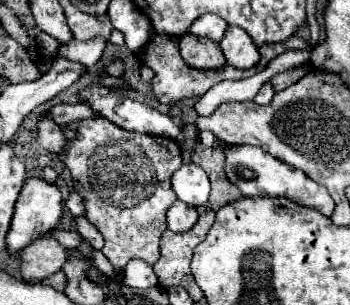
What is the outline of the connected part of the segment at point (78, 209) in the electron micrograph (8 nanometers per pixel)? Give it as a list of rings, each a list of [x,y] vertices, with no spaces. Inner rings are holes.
[[[70,193],[70,197],[68,197],[68,201],[66,201],[66,207],[70,209],[70,213],[74,215],[74,217],[84,217],[84,203],[82,203],[82,199],[80,199],[80,195],[78,193]]]

